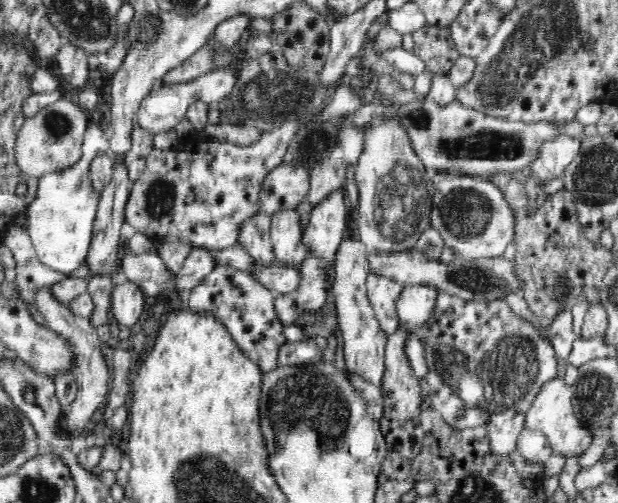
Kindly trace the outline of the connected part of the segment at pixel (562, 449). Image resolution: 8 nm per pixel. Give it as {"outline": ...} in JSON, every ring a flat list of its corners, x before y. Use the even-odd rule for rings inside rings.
{"outline":[[553,378,546,381,530,404,524,418,524,429,530,432,543,432,554,454,565,458,582,455,590,446,595,434,586,430,574,416,572,387,564,379]]}

